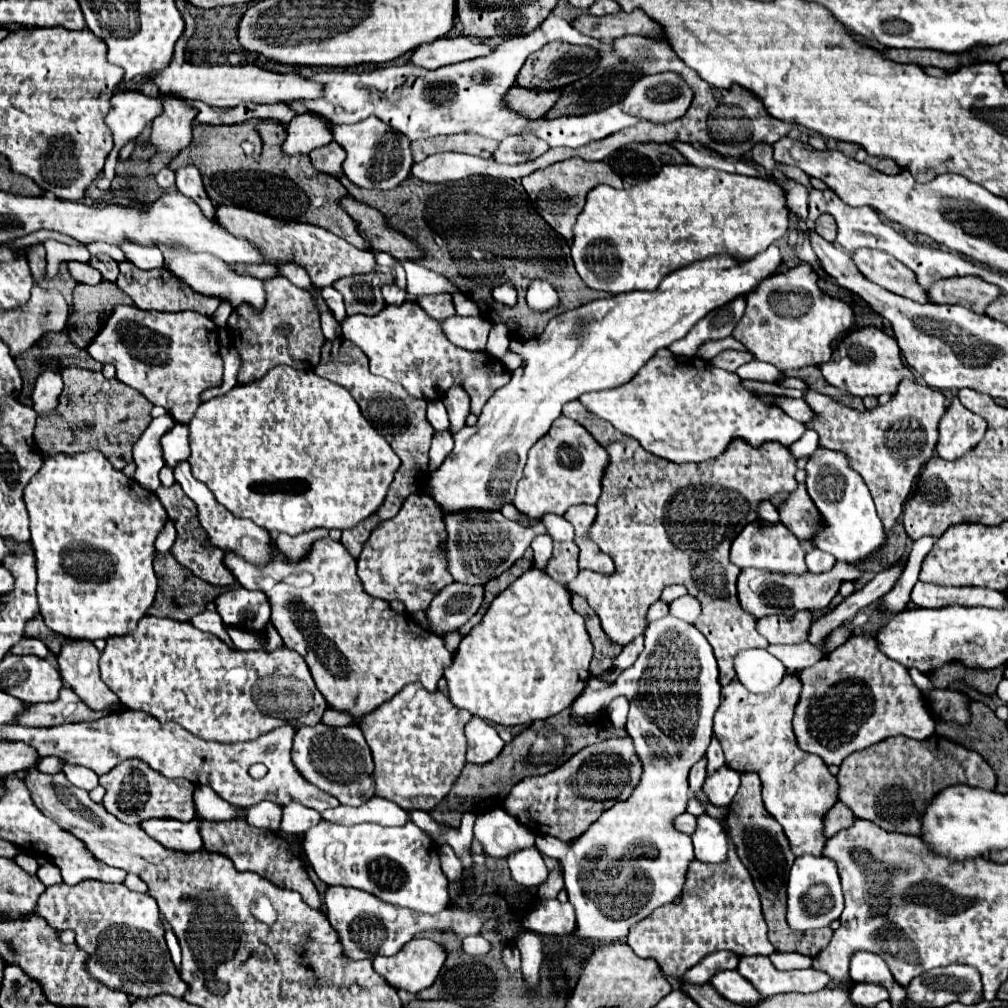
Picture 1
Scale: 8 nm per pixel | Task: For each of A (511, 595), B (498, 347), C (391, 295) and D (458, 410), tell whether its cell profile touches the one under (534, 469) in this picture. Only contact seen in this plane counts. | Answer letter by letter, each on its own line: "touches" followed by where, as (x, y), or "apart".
A: apart
B: apart
C: apart
D: apart

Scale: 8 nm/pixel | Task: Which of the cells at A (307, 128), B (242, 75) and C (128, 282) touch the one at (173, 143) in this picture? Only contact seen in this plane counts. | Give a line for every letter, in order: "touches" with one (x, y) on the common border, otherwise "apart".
A: apart
B: touches (179, 99)
C: apart

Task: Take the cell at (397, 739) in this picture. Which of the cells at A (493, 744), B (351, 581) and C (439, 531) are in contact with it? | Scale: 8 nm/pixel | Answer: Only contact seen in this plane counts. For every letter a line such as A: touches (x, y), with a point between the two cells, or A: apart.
A: touches (465, 738)
B: touches (398, 692)
C: apart

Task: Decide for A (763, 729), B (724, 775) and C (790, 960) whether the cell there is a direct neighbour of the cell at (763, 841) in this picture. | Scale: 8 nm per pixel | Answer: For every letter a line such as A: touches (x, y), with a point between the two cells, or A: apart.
A: touches (770, 813)
B: touches (736, 791)
C: touches (796, 952)

